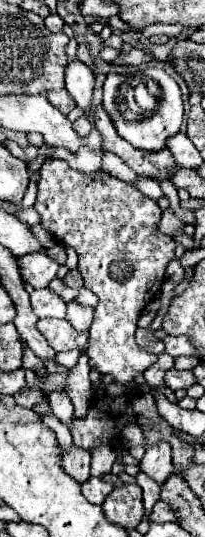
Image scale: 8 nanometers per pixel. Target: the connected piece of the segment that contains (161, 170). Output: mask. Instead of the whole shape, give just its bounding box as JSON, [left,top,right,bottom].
[93,107,177,181]

